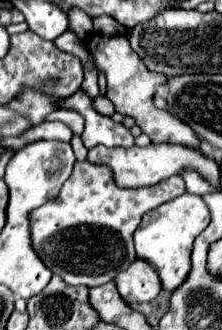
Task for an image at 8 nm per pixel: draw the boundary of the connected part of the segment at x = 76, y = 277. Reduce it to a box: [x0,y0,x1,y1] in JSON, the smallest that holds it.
[29,162,185,286]

